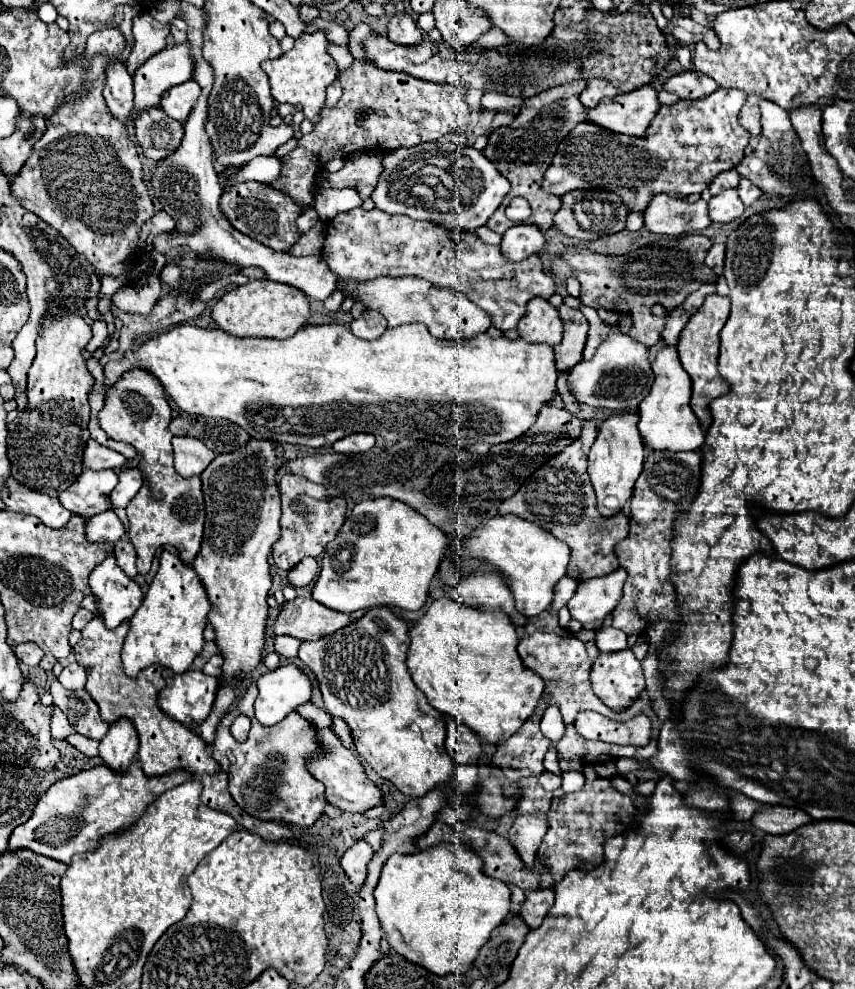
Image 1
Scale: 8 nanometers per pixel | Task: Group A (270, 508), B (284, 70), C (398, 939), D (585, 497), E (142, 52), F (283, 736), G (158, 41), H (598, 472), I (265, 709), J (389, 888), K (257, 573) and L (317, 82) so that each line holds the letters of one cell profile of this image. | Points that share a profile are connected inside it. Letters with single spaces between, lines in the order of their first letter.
A K
B L
C J
D
E G
F
H
I

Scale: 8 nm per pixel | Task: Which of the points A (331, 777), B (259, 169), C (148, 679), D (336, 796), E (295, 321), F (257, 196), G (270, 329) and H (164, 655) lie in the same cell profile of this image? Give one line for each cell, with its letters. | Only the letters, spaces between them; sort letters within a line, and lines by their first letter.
A D
B
C
E G
F
H

